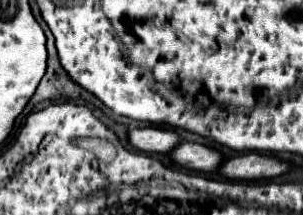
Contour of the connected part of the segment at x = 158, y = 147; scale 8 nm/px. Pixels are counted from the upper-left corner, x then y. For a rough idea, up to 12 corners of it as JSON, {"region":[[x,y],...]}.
{"region":[[141,127],[129,141],[145,153],[171,153],[181,145],[173,129]]}

